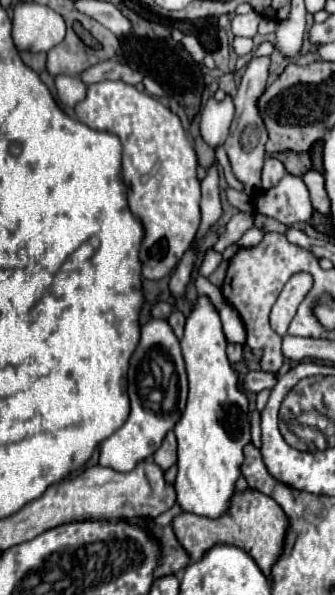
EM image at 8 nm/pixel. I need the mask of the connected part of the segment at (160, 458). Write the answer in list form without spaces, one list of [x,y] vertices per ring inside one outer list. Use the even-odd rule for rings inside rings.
[[[172,432],[166,436],[166,440],[162,442],[162,446],[156,450],[156,454],[154,454],[152,458],[154,458],[154,462],[156,462],[164,472],[170,470],[170,468],[176,464],[176,438],[174,438]]]

